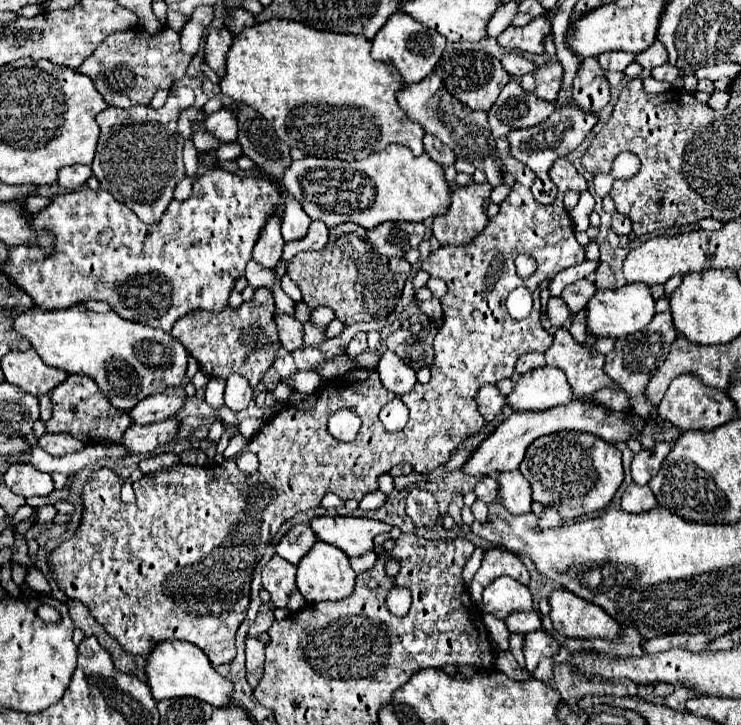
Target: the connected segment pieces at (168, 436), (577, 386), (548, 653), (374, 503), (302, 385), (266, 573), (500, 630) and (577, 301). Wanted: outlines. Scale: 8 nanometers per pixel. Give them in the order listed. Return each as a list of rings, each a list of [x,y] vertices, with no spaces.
[[[175,419],[149,423],[149,425],[131,425],[123,441],[119,441],[131,455],[147,455],[153,453],[159,445],[165,445],[167,441],[175,439],[179,423]]]
[[[567,327],[555,331],[553,345],[545,351],[547,365],[557,365],[565,373],[569,373],[569,385],[575,397],[593,395],[601,387],[619,389],[605,373],[605,357],[593,355],[591,349],[595,345],[595,337],[587,335],[587,345],[579,345]]]
[[[543,629],[531,631],[525,635],[523,655],[525,655],[525,667],[529,673],[535,671],[535,667],[539,665],[541,659],[553,657],[557,653],[559,653],[559,643],[549,633],[545,633]]]
[[[375,491],[375,493],[365,495],[365,497],[361,499],[359,507],[361,507],[361,509],[365,509],[365,511],[369,511],[369,509],[379,509],[379,507],[385,503],[385,499],[387,499],[387,495],[385,495],[385,493]]]
[[[297,371],[295,375],[291,375],[289,379],[281,379],[285,383],[291,385],[291,393],[315,393],[317,387],[321,387],[323,377],[319,377],[315,371]]]
[[[273,555],[273,559],[263,567],[263,587],[271,595],[275,607],[285,607],[289,595],[297,589],[295,585],[295,565]]]
[[[491,613],[483,615],[483,623],[487,627],[487,633],[491,635],[496,652],[507,651],[509,649],[510,633],[505,627],[503,621],[499,621],[497,617],[493,617]]]
[[[581,279],[581,281],[575,281],[575,283],[571,283],[569,287],[565,287],[565,291],[563,291],[563,301],[567,303],[567,307],[571,309],[571,313],[575,315],[575,313],[579,313],[583,307],[585,307],[585,303],[587,303],[587,299],[591,299],[593,295],[595,295],[595,285],[593,285],[593,281],[589,281],[589,279]]]

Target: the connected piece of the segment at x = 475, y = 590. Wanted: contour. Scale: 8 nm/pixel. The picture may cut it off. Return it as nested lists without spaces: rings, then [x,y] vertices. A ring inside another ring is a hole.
[[[499,547],[487,549],[483,553],[481,567],[475,573],[468,589],[475,604],[481,603],[483,589],[491,583],[491,579],[497,579],[501,575],[509,575],[523,585],[529,583],[529,571],[515,553],[511,553],[507,549],[499,549]]]

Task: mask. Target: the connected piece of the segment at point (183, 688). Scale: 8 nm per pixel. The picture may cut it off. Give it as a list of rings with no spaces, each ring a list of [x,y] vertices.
[[[161,641],[147,655],[147,685],[151,687],[151,695],[155,701],[175,699],[175,697],[195,697],[213,707],[227,707],[231,703],[233,683],[223,679],[209,663],[205,653],[193,643],[185,641]]]

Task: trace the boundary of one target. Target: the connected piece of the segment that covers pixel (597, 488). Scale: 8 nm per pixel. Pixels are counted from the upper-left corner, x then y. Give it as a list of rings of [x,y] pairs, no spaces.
[[[573,431],[535,439],[535,443],[527,447],[519,471],[533,489],[533,501],[545,507],[555,507],[563,521],[571,521],[607,507],[623,481],[621,451],[595,435]]]

